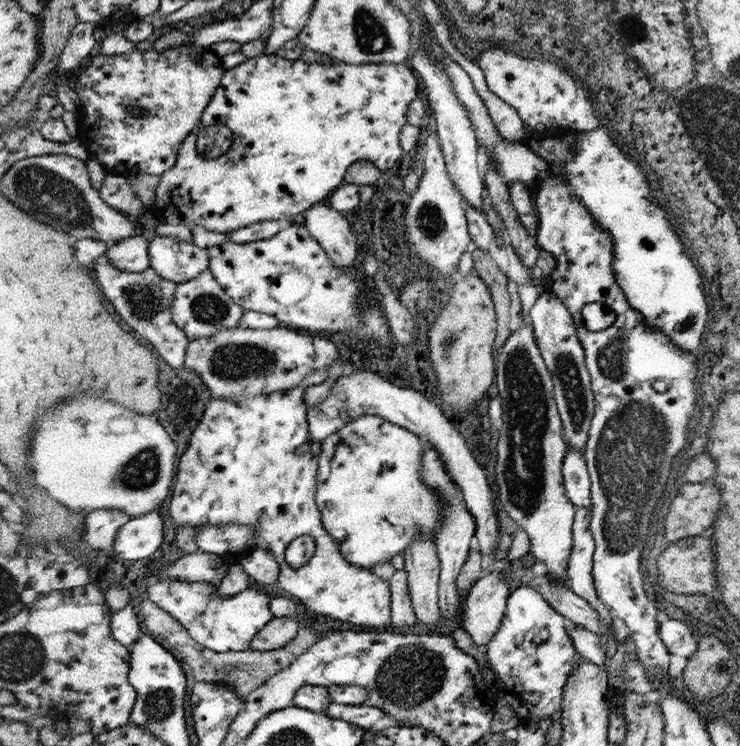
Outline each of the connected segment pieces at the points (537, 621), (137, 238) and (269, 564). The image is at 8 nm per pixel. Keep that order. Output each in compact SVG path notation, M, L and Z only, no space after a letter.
M528 586L516 588L509 594L503 621L497 633L485 647L488 662L504 682L506 695L503 698L507 700L521 721L538 722L561 709L564 686L568 682L569 674L573 672L577 656L573 639L569 637L565 627L565 619L565 615L554 610L554 607L550 606L550 603L536 589Z
M134 235L113 244L107 254L117 269L126 272L144 272L153 267L151 242L142 235Z
M253 548L244 558L237 561L252 582L275 584L280 576L280 563L269 550Z

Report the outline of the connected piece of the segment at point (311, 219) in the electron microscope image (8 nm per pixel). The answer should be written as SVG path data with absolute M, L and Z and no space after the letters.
M318 203L305 211L305 227L336 268L345 269L359 260L356 237L340 211L334 210L328 203Z

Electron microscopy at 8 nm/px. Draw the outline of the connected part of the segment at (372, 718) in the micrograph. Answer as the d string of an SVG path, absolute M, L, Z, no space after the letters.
M331 702L325 712L330 718L345 719L346 722L354 723L358 726L364 727L368 730L374 726L376 722L380 722L382 718L388 718L389 714L377 706L370 706L368 704L338 704Z

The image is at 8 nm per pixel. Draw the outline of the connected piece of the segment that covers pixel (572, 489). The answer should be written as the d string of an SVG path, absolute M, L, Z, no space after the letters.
M569 449L562 467L565 489L576 508L590 507L590 473L584 458L584 451Z

